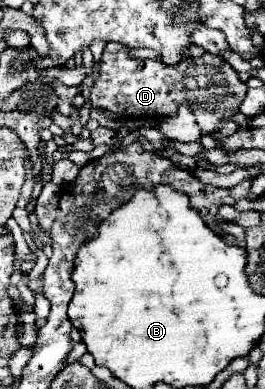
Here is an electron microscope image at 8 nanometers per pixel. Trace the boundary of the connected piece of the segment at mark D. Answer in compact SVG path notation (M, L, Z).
M107 43L105 51L103 51L103 59L101 59L101 67L99 67L99 77L91 89L91 105L95 109L103 109L115 117L121 119L135 119L135 117L151 117L151 119L163 119L163 117L173 117L177 115L179 107L183 103L187 103L199 123L199 127L203 129L203 133L213 135L215 127L221 123L221 119L239 113L239 105L243 103L243 97L247 93L247 85L239 79L237 71L223 61L217 55L205 53L201 57L187 57L183 59L183 63L179 63L179 67L167 67L165 63L157 61L157 59L137 59L129 53L129 49L121 43Z

